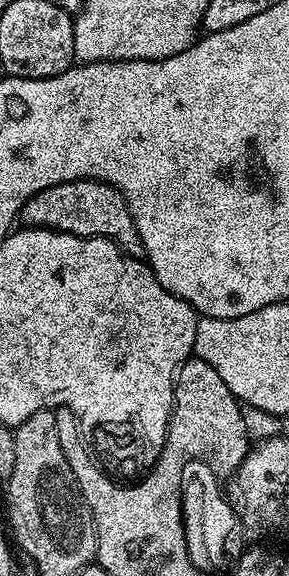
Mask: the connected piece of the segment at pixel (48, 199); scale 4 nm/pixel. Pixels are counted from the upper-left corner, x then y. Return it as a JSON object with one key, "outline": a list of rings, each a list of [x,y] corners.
{"outline":[[[61,181],[56,187],[48,187],[29,197],[20,217],[27,226],[36,229],[55,229],[57,233],[71,233],[77,237],[106,237],[115,241],[129,257],[143,256],[140,231],[136,231],[126,200],[120,191],[103,181]]]}

